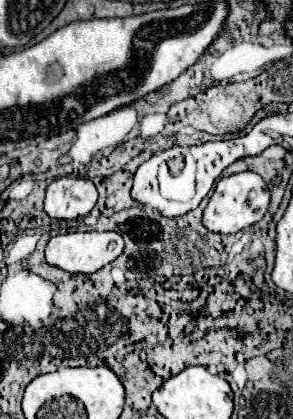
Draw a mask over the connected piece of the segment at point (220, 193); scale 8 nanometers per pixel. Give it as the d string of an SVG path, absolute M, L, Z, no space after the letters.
M241 171L229 177L221 177L217 181L215 191L209 197L209 203L203 209L203 225L213 233L237 233L261 221L267 207L269 207L269 189L265 179L253 171Z

